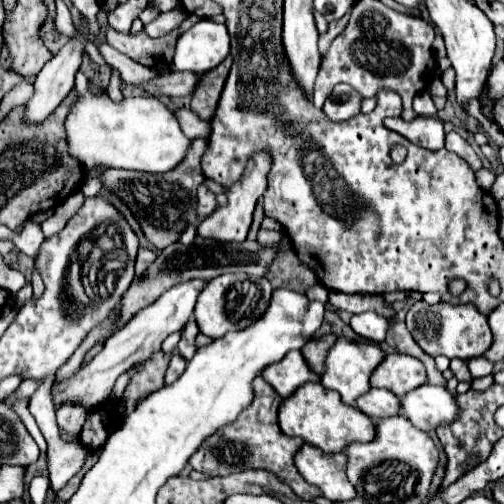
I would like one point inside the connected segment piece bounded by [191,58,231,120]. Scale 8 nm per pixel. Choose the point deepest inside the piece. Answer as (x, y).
(204, 101)

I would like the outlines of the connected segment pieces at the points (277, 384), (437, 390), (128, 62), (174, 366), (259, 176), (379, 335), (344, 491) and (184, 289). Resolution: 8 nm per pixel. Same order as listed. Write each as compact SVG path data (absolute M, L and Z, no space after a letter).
M289 352L279 364L271 364L261 372L261 376L283 396L291 396L301 384L317 382L319 376L305 364L301 352Z
M419 386L401 398L401 406L403 416L407 416L415 428L425 432L451 424L459 416L455 396L443 386Z
M101 42L99 44L99 52L103 54L103 58L107 60L107 64L109 66L113 66L115 70L119 70L119 74L121 74L121 78L127 82L127 84L145 84L145 82L149 82L149 80L153 80L157 74L155 74L155 70L149 70L149 68L145 68L145 66L137 66L131 58L127 58L125 54L121 54L121 52L117 52L117 50L113 50L109 44L105 44L105 42Z
M173 352L173 358L171 358L171 364L169 364L169 370L167 370L167 376L165 376L165 384L173 384L185 370L185 360L183 356L179 356L177 352Z
M257 152L241 180L237 180L233 186L227 188L227 198L229 198L229 206L219 206L213 214L209 214L205 220L201 220L201 224L197 226L197 236L201 238L209 238L209 240L221 240L221 242L241 242L247 238L249 226L251 226L251 218L253 218L253 210L255 210L255 202L263 196L265 188L267 188L267 172L269 172L269 156L265 152Z
M363 312L355 314L351 318L351 328L361 336L371 342L383 342L387 334L387 318L379 316L377 312Z
M305 444L297 456L295 466L301 476L319 486L331 502L345 502L357 496L353 484L345 476L345 454L325 454L323 450Z
M201 280L177 284L177 286L169 288L167 292L163 292L151 306L137 312L133 316L133 320L129 320L121 330L117 330L111 338L107 338L107 342L103 344L103 350L97 356L93 356L93 360L89 360L85 366L81 366L71 378L67 378L59 384L53 384L51 396L53 396L55 408L59 408L61 404L79 404L83 408L91 408L91 406L95 408L101 402L105 402L113 390L115 380L123 372L149 360L155 352L161 350L161 344L169 334L185 328L185 324L193 316L195 302L197 302L197 296L203 290L203 286L205 284Z

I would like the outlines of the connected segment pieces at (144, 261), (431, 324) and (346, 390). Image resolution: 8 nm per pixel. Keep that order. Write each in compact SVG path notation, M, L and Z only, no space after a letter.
M141 248L139 254L137 254L137 264L135 264L137 276L139 276L141 272L145 272L145 268L149 268L149 264L151 264L153 260L155 260L155 252L149 250L149 248Z
M421 300L413 304L407 312L407 328L411 336L415 338L415 342L423 348L423 352L427 352L433 358L443 354L447 358L469 360L475 356L483 356L493 342L487 316L481 316L481 312L473 308L473 304L453 306L453 304L439 302L435 306L429 306L425 300Z
M337 338L335 346L333 346L333 348L329 350L329 354L327 354L327 362L325 362L327 370L325 370L325 374L321 376L321 384L323 384L325 388L329 388L329 390L339 392L339 394L341 394L341 400L343 400L345 404L355 406L357 398L371 390L369 378L371 378L373 370L383 362L383 358L385 358L385 352L383 352L377 344L371 344L371 342L367 342L367 344L357 344L357 342L351 342L351 340L347 340L347 338Z

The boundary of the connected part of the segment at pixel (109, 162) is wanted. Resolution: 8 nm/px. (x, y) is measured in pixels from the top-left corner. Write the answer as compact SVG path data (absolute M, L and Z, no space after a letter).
M78 71L74 88L79 92L77 104L73 104L65 130L69 140L69 154L77 158L85 170L91 170L97 164L109 168L125 168L137 172L169 172L187 156L191 140L183 134L175 112L169 110L155 96L125 98L121 104L115 104L107 96L95 96L87 90L87 78Z

